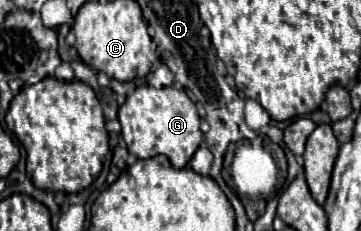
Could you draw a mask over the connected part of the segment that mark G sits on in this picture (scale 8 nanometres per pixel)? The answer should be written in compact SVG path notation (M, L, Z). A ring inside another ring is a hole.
M137 86L133 94L127 96L125 104L119 106L119 122L121 134L127 144L127 150L137 158L151 158L163 154L175 168L185 168L199 144L203 142L201 118L185 94L185 90L177 90L175 86L153 88L153 86Z

